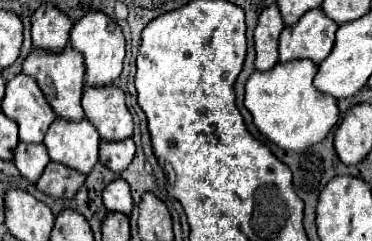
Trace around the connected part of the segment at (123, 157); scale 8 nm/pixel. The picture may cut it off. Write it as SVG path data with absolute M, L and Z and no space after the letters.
M102 141L100 143L100 161L110 167L114 173L122 173L134 159L134 141Z

